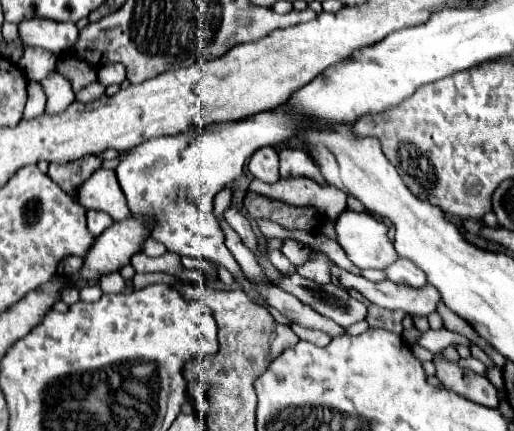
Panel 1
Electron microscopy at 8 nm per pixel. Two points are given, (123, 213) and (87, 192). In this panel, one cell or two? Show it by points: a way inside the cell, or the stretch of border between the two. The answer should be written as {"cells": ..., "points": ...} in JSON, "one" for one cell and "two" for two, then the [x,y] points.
{"cells":"one","points":[[114,209],[99,193]]}

